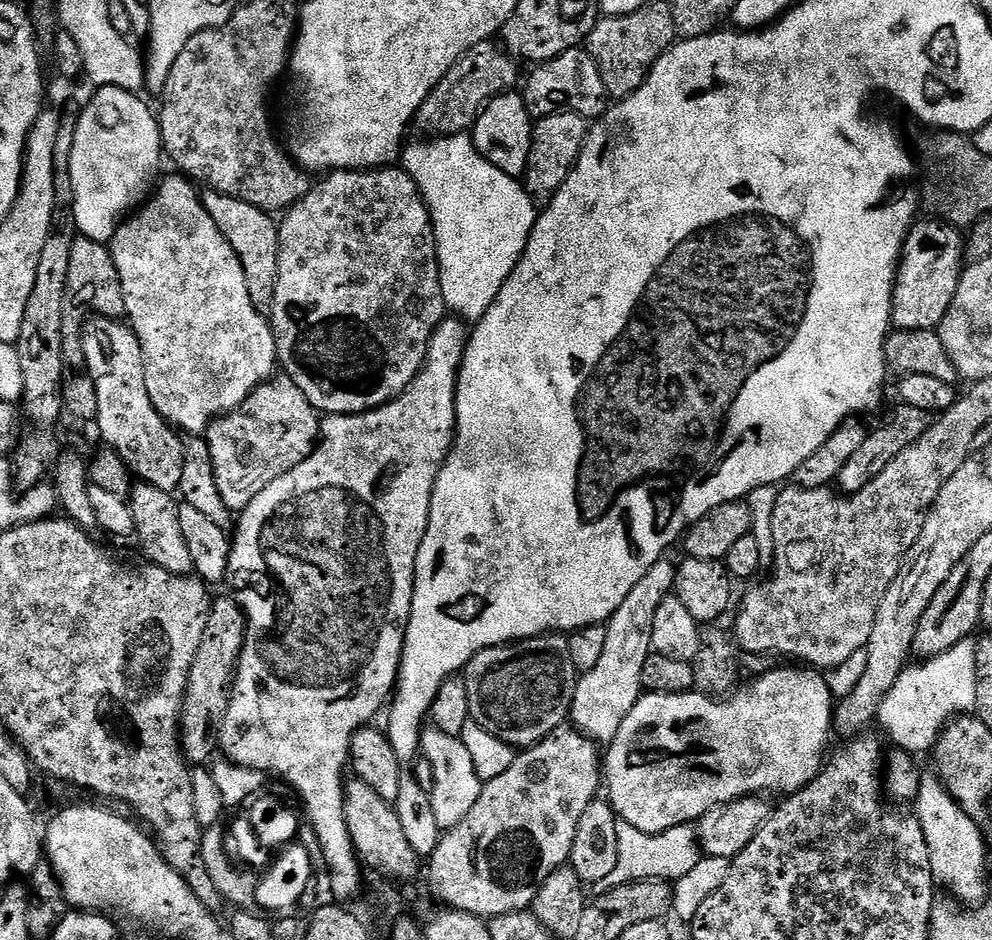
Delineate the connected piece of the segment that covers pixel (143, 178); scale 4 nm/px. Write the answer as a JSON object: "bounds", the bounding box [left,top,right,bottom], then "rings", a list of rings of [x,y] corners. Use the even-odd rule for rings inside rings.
{"bounds":[70,88,164,244],"rings":[[[96,88],[93,93],[92,101],[83,105],[80,121],[74,130],[70,179],[74,188],[74,215],[77,218],[79,235],[99,244],[108,244],[124,223],[126,214],[143,205],[157,187],[162,176],[160,156],[162,160],[164,144],[160,141],[160,121],[157,113],[148,109],[146,101],[140,100],[144,98],[121,88]]]}

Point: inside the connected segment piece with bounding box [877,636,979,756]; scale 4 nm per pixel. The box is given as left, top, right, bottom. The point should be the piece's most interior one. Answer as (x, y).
(929, 694)

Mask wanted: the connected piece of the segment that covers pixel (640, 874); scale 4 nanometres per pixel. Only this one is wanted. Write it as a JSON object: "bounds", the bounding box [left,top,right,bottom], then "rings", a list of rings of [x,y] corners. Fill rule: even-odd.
{"bounds":[606,822,702,888],"rings":[[[621,822],[618,826],[618,866],[614,866],[614,874],[610,874],[606,884],[608,888],[617,888],[623,884],[632,884],[636,880],[667,880],[675,882],[681,880],[686,874],[690,874],[690,870],[694,870],[694,866],[701,859],[702,853],[698,843],[698,832],[692,824],[683,824],[677,828],[660,832],[655,836],[654,834],[646,834],[634,826]]]}

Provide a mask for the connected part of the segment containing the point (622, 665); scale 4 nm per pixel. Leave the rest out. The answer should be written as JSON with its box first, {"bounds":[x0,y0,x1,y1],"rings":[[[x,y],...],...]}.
{"bounds":[571,558,677,746],"rings":[[[665,558],[658,561],[630,590],[626,596],[626,602],[618,608],[612,619],[607,621],[606,627],[606,654],[594,670],[583,673],[577,679],[576,693],[572,703],[571,723],[579,728],[585,736],[591,740],[607,746],[618,734],[626,714],[640,700],[642,689],[642,674],[652,651],[652,631],[654,630],[654,616],[658,614],[658,608],[662,606],[664,597],[673,595],[676,586],[677,565],[671,564],[671,559]]]}

